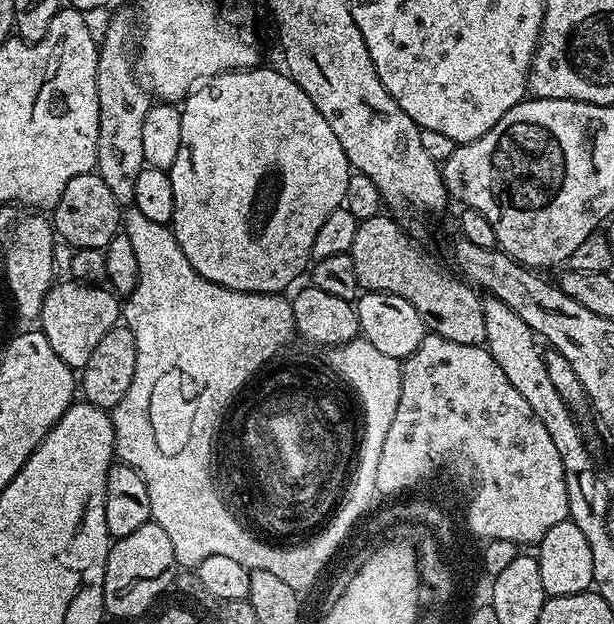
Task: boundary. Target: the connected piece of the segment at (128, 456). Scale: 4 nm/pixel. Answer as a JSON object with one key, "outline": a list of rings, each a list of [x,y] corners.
{"outline":[[[131,208],[126,211],[125,232],[133,244],[133,252],[137,255],[139,275],[137,276],[137,288],[133,288],[133,292],[126,299],[121,314],[125,319],[126,326],[130,328],[137,340],[137,368],[133,372],[133,384],[129,384],[129,392],[125,392],[125,396],[121,396],[121,400],[115,405],[114,410],[110,411],[111,423],[115,429],[115,458],[124,462],[126,466],[132,466],[145,480],[145,488],[149,488],[151,517],[157,525],[165,528],[165,532],[169,532],[169,540],[173,540],[175,560],[180,567],[194,568],[199,565],[201,560],[205,560],[205,556],[232,557],[237,564],[241,564],[251,571],[274,573],[289,588],[306,592],[318,578],[322,577],[325,569],[322,566],[307,566],[307,550],[271,550],[271,546],[259,546],[259,542],[251,542],[251,538],[247,538],[247,534],[243,534],[243,530],[239,530],[239,526],[235,526],[235,522],[231,522],[231,518],[227,518],[227,510],[223,510],[223,506],[219,506],[219,498],[215,498],[215,494],[211,494],[211,482],[207,482],[207,446],[211,446],[211,426],[215,426],[215,414],[219,414],[219,406],[223,406],[223,402],[227,402],[227,398],[231,398],[231,390],[236,390],[239,383],[251,374],[251,370],[254,370],[259,362],[274,352],[276,346],[281,345],[284,339],[288,339],[296,333],[290,301],[286,297],[283,299],[282,293],[250,294],[244,290],[230,290],[221,284],[205,280],[205,276],[198,274],[193,268],[193,264],[189,264],[189,260],[185,260],[185,252],[181,252],[181,244],[177,244],[175,232],[170,225],[145,220],[145,216],[141,216],[141,212],[137,209]]]}

